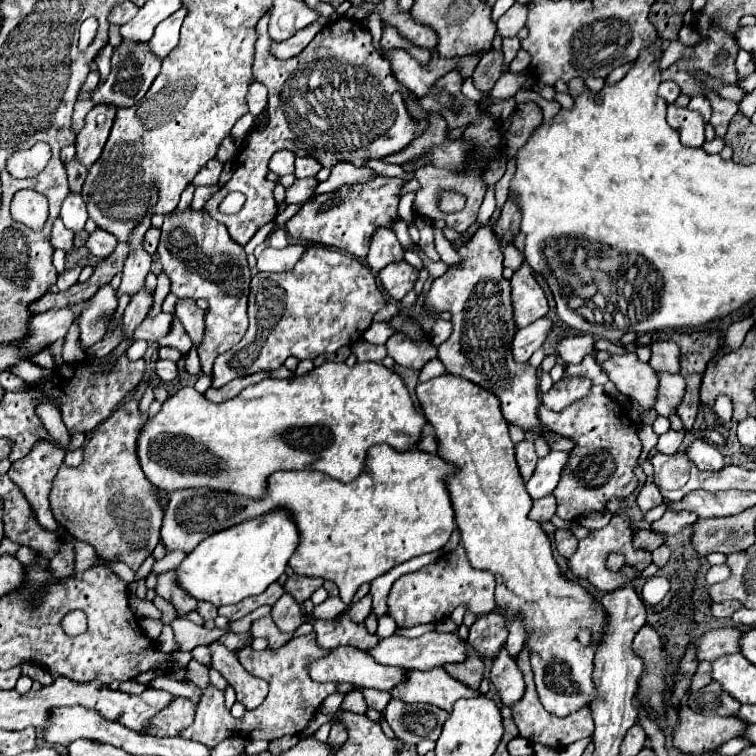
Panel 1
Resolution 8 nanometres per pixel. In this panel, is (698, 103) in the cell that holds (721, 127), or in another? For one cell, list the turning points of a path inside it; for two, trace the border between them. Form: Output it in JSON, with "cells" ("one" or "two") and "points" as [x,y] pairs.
{"cells":"two","points":[[707,95],[709,101],[711,102],[711,107],[713,108],[713,114],[711,115],[711,120],[709,121],[709,123]]}

